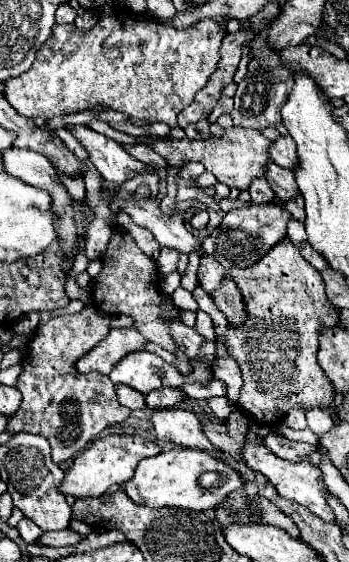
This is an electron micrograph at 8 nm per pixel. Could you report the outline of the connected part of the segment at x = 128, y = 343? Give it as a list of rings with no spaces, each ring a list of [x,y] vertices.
[[[115,328],[95,348],[91,348],[85,356],[81,356],[75,362],[75,368],[81,374],[97,372],[97,374],[109,376],[111,370],[115,368],[115,364],[123,356],[141,350],[145,346],[145,342],[147,340],[135,328]]]

